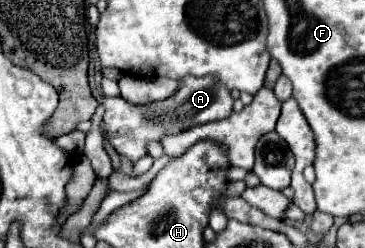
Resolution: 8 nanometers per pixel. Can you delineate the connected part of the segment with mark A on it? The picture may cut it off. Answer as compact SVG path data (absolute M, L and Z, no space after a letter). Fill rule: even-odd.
M186 76L184 80L178 82L178 92L166 100L160 102L150 102L150 104L130 104L124 98L104 98L104 124L108 128L110 144L118 154L128 156L130 160L138 160L148 154L148 142L160 142L162 136L168 136L170 132L184 132L186 128L206 124L206 122L216 122L224 120L226 116L232 114L232 96L228 88L218 84L212 76L204 78L194 78Z

